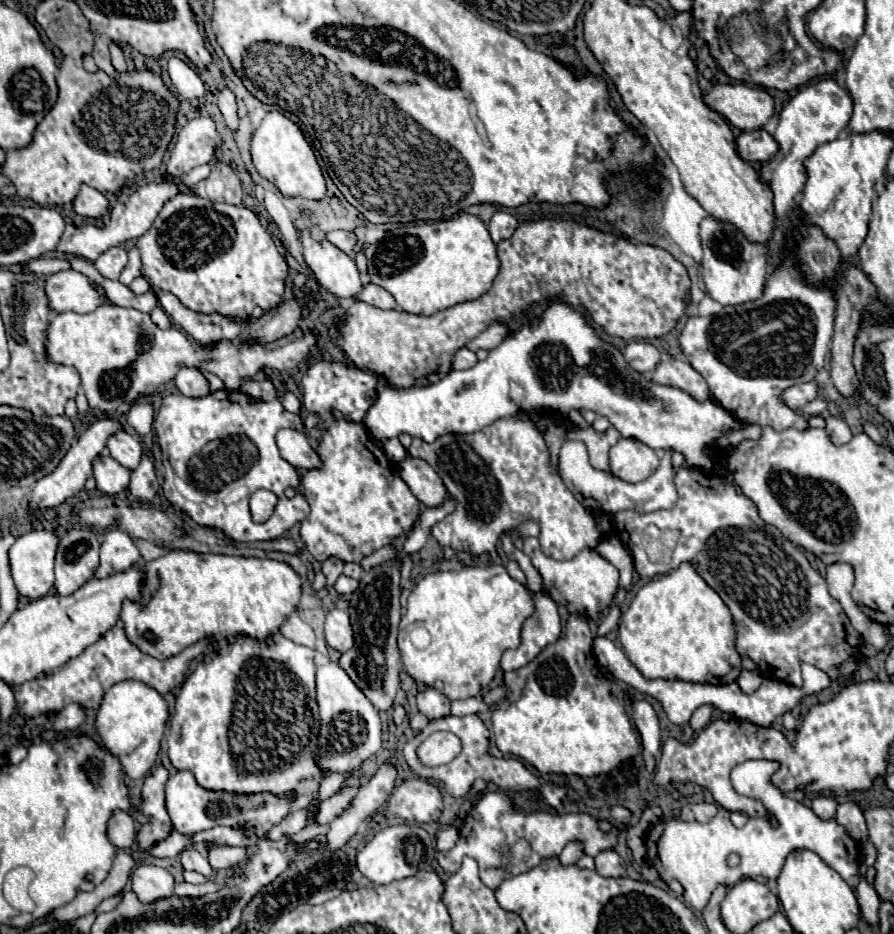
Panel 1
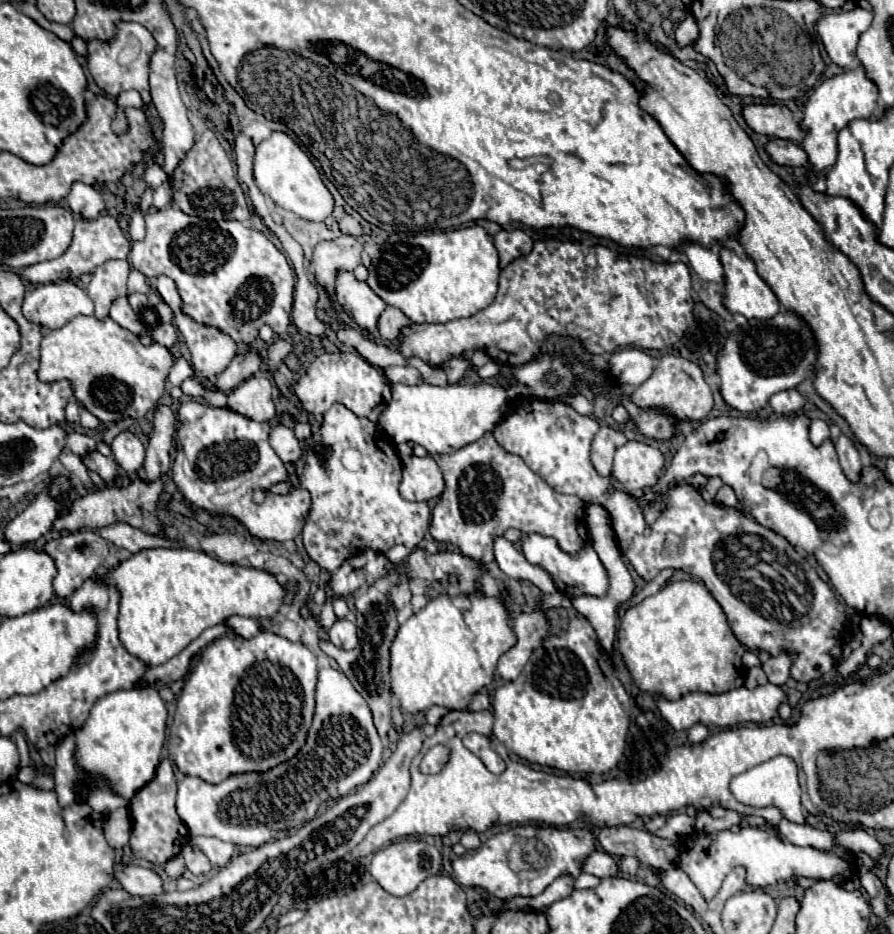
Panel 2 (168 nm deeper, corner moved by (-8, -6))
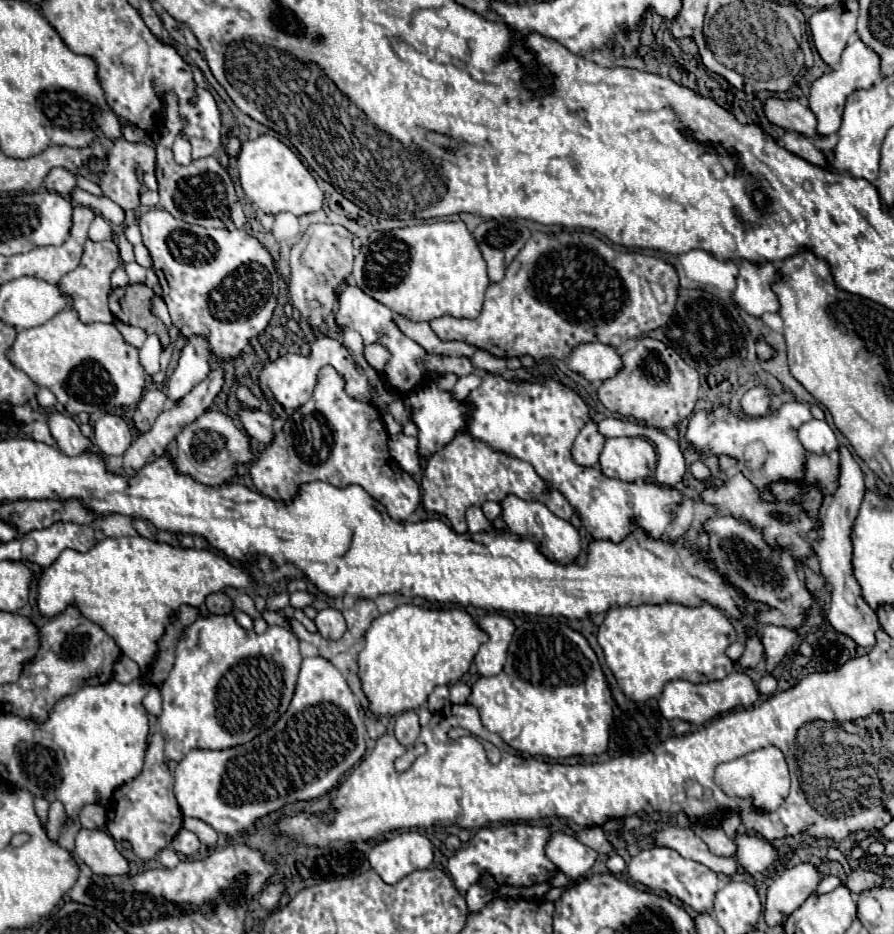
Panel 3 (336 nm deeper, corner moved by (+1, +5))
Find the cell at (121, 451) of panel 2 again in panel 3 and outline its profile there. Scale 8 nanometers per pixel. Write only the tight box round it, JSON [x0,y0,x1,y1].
[95,415,133,455]

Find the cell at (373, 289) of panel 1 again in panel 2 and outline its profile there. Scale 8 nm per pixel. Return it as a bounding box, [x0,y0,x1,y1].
[378,306,412,342]

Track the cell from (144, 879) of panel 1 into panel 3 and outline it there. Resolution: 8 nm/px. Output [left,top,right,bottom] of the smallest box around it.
[75,829,129,875]

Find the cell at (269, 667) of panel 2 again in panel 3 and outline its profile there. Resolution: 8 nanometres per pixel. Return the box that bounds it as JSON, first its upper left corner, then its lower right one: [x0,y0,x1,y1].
[159,615,303,761]

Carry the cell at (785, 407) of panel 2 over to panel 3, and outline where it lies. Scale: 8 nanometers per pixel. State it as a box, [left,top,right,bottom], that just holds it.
[741,385,771,417]

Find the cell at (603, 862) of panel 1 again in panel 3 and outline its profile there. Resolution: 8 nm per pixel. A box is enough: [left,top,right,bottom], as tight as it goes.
[547,833,597,879]

